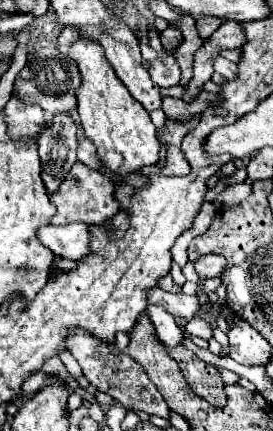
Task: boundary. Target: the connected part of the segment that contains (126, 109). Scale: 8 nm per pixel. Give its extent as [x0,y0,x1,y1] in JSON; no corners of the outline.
[69,38,161,186]

